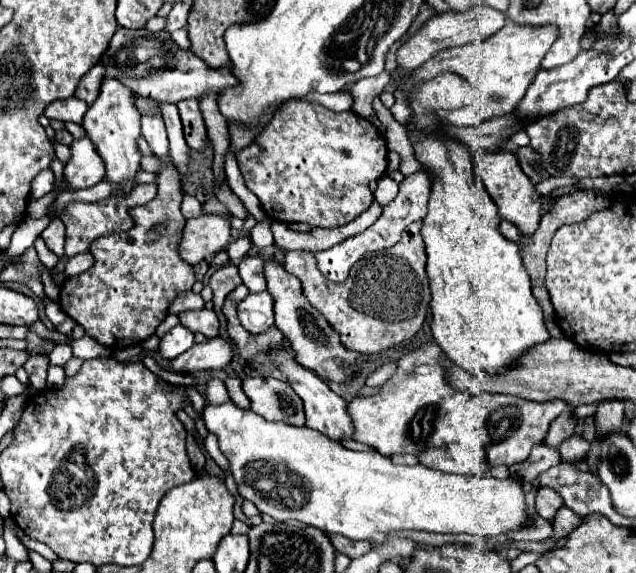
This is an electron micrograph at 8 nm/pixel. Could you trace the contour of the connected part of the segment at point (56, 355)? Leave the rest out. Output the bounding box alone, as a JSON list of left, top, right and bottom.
[49,344,72,366]

